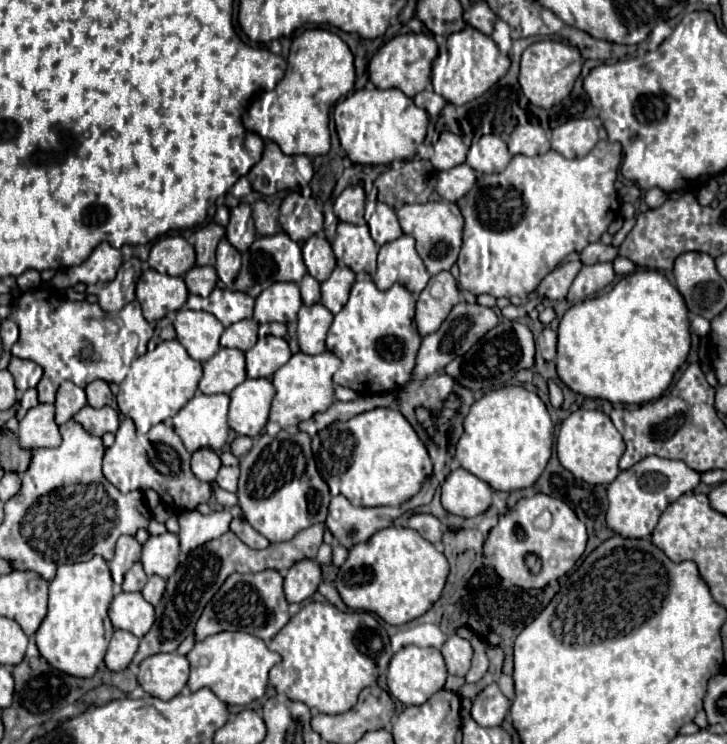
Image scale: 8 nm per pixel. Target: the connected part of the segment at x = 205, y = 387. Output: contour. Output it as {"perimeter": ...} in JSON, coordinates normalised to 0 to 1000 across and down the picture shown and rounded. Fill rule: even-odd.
{"perimeter":[[[303,468],[286,487],[281,487],[275,527],[316,530],[336,511],[338,511],[336,473],[325,468]]]}

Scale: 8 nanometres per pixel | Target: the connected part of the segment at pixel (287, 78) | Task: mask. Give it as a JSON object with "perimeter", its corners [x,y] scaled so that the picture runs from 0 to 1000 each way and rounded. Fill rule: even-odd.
{"perimeter":[[[443,38],[418,40],[402,52],[391,105],[377,122],[359,125],[343,142],[344,175],[380,191],[385,202],[399,210],[451,207],[454,145],[487,118],[488,106],[487,75],[468,48]]]}

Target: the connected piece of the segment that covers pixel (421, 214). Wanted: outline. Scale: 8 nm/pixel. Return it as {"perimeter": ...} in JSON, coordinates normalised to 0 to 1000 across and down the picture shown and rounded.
{"perimeter":[[[605,269],[605,272],[586,272],[586,274],[556,274],[547,282],[547,296],[553,312],[572,323],[572,336],[591,368],[602,368],[608,363],[622,360],[635,331],[635,306],[638,306],[638,293],[624,272]]]}

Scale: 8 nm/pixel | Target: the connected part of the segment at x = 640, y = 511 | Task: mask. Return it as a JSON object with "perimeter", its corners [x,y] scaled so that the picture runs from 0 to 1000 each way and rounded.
{"perimeter":[[[889,613],[869,629],[856,632],[847,645],[836,653],[836,707],[861,723],[886,723],[897,718],[908,691],[938,664],[955,659],[963,648],[963,637],[935,618],[919,618],[908,613]]]}

